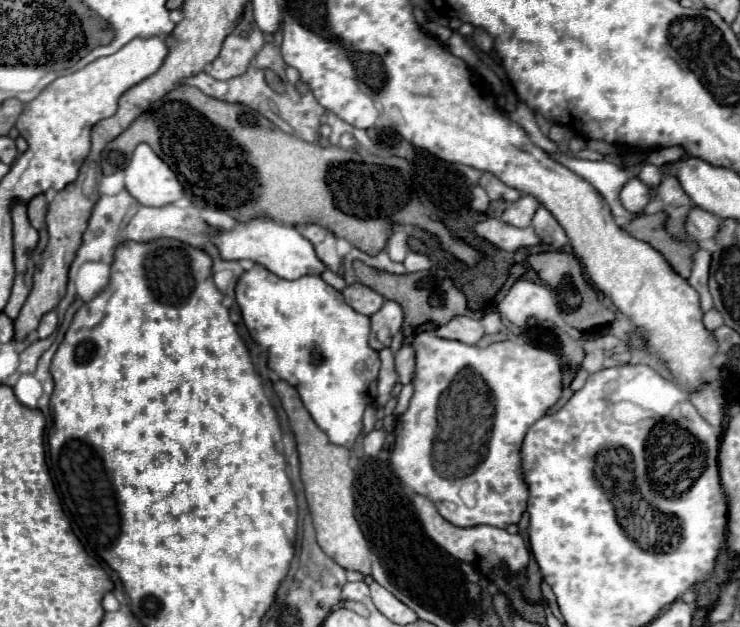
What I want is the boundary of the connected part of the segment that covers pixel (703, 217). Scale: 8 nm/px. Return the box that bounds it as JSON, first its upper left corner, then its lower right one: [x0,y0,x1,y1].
[687,206,721,242]

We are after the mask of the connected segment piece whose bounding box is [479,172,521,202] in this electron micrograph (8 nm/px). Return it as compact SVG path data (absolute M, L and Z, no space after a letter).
M485 172L485 174L481 176L479 186L483 186L483 190L489 194L491 200L503 198L503 200L507 200L507 202L515 202L515 200L521 198L521 192L519 192L519 190L515 190L515 188L503 184L503 182L501 182L497 176L493 176L491 172Z

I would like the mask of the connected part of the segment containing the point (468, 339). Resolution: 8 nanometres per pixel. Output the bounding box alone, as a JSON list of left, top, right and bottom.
[435,316,483,344]

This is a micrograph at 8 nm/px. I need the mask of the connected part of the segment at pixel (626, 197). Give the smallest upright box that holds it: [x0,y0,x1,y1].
[619,178,651,214]

